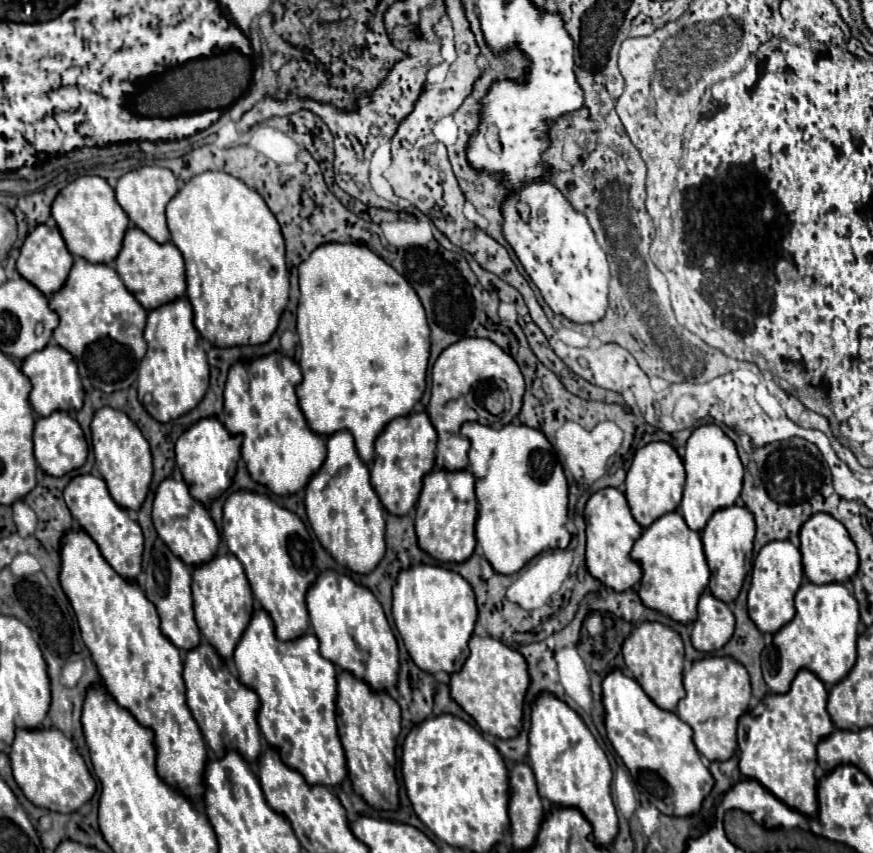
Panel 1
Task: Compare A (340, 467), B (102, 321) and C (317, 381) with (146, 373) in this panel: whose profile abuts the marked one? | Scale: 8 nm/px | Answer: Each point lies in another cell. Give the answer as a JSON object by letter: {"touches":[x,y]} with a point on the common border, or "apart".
{"A":"apart","B":{"touches":[146,348]},"C":"apart"}

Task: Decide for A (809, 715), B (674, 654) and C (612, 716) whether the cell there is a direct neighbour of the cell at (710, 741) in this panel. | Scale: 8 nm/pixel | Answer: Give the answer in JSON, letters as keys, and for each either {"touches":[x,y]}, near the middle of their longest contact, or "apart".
{"A":{"touches":[737,727]},"B":{"touches":[684,689]},"C":{"touches":[691,736]}}

